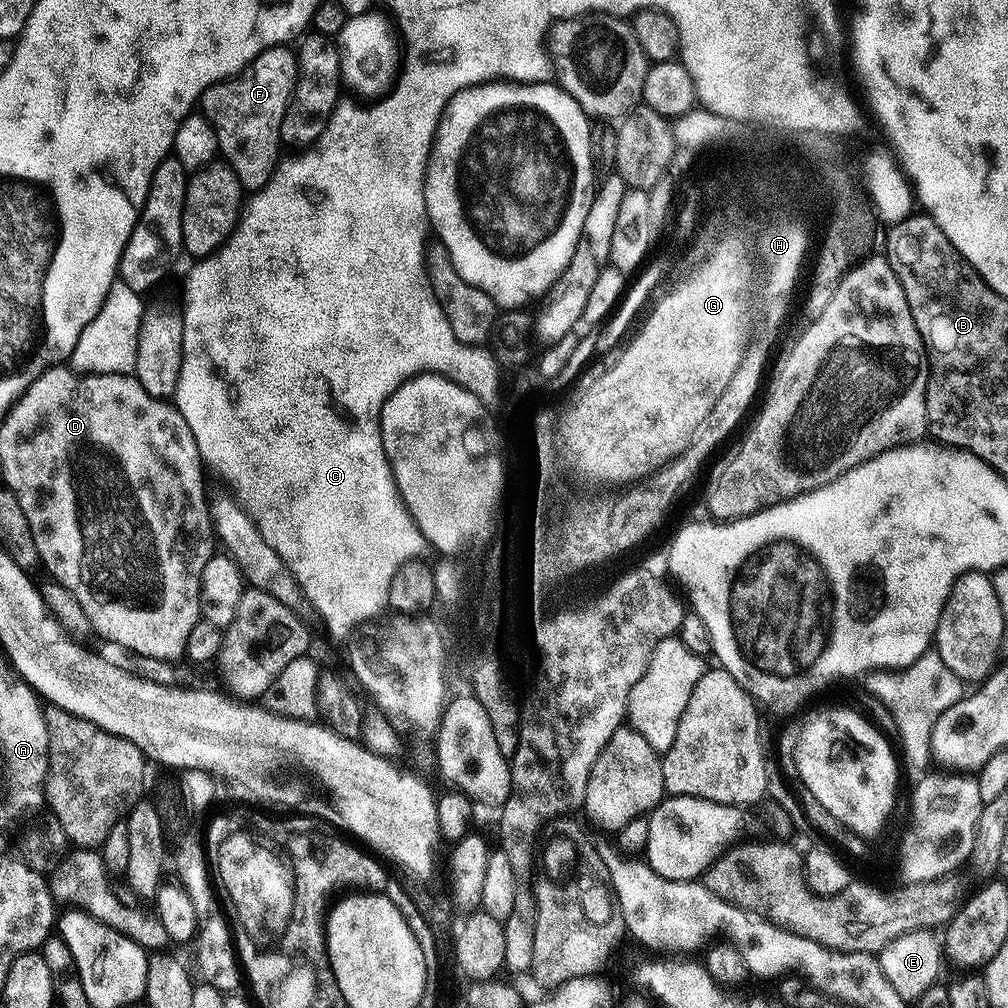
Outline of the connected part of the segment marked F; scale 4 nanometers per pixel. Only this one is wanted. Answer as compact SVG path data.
M288 46L267 48L265 52L252 59L237 76L231 76L229 80L223 80L207 88L198 101L202 114L208 119L216 135L219 155L232 169L232 173L238 178L240 187L245 193L255 194L259 192L266 186L266 182L278 167L276 155L282 151L280 127L284 121L284 116L288 113L288 103L292 101L292 91L295 85L295 51Z

